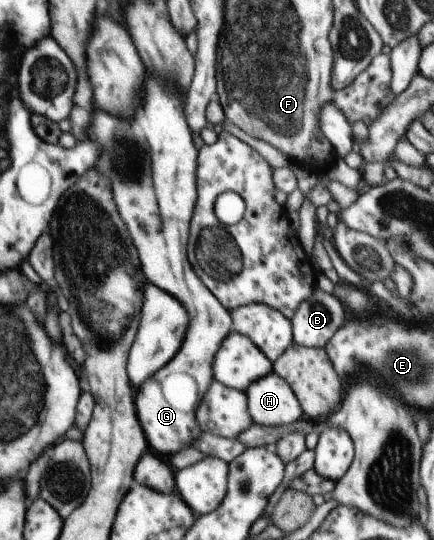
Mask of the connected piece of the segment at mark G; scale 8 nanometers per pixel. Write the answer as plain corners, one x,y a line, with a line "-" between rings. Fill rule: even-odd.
148,78
144,102
132,122
94,110
85,137
104,150
93,170
108,174
114,186
114,202
130,230
146,280
176,296
190,318
178,354
135,389
137,418
155,454
176,454
182,448
189,448
203,432
198,426
196,412
213,380
214,354
222,340
233,331
230,311
210,294
187,260
190,218
196,204
198,151
186,122
185,101
180,100
178,94
174,84
164,86

